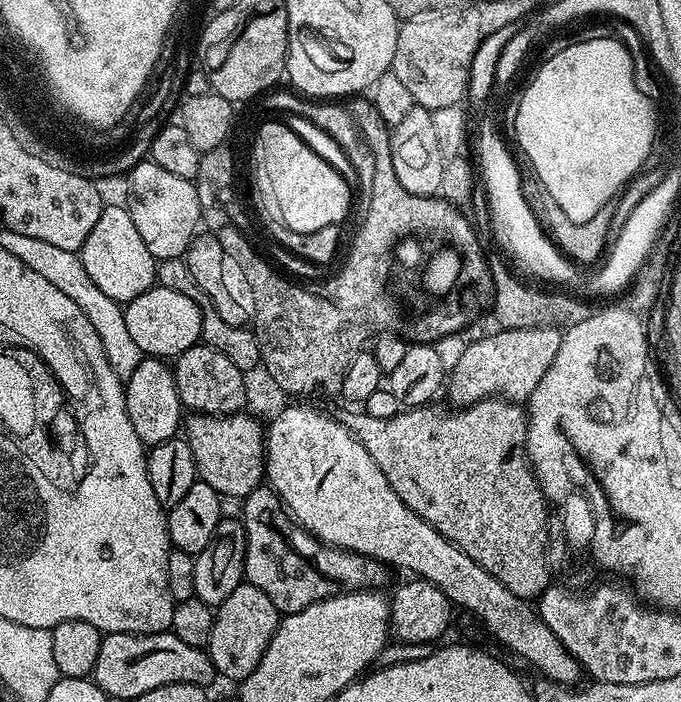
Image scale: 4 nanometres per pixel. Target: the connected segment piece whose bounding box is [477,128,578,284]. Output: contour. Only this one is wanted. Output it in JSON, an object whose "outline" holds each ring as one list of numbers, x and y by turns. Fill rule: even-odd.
{"outline":[[484,128,484,144,477,148,478,156,480,156,479,175,484,175,484,192,488,195,488,212,492,215,492,228,496,231,496,236,502,243,508,247,508,252,529,272,532,276,541,276,544,280,557,280,560,284,568,284,576,276,577,267,573,261,569,260,559,248,552,242,552,237,534,218,534,214,530,210,530,206,526,202,526,198,522,194,522,186,520,185,520,171,514,169,509,163,508,155,505,155,504,146,496,144,496,136,492,136,492,132,488,132,488,128]]}

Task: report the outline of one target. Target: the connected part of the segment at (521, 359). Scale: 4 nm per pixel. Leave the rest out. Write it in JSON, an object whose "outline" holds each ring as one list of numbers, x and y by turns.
{"outline":[[500,328,473,344,464,348,464,353,456,360,456,365,451,365,450,375,446,380,446,396,453,400,456,406,467,406,489,398,511,400,513,402,527,401,534,394,534,386,542,382,542,374,550,370,550,362,558,354,558,346,562,339,561,329,558,328]]}

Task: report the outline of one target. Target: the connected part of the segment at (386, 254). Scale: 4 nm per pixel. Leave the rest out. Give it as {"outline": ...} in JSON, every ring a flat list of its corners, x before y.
{"outline":[[378,146,374,150,374,182,367,193,373,196,372,211,363,209,364,221,355,229,359,239,352,259,339,280,328,280,328,287,324,287,324,299,339,306,349,317,352,315,356,320,365,320,377,333,382,333,386,332,386,326,394,326,394,312,400,310,400,270,390,270,392,242,396,236,406,230,428,232,438,240,462,244,462,250,468,252,468,256,485,256,486,248,480,245,471,222,464,217,466,215,461,209,439,195,410,194,410,190,398,182,391,147]]}

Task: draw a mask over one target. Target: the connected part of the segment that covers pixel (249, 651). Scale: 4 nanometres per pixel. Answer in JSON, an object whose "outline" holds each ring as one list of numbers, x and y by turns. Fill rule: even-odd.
{"outline":[[247,582,240,584,234,594,230,594,214,612,214,626,210,634,210,642,206,651,214,662,217,673,233,682,246,679,262,662,262,654,266,654,266,646,270,646,270,638,274,638,276,627,280,625,282,614,258,590,258,586]]}

